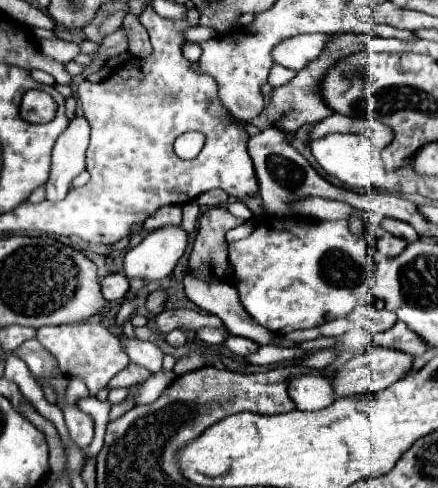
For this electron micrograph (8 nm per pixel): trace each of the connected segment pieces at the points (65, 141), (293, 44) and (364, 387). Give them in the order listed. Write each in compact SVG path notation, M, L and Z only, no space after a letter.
M76 116L52 150L50 178L46 182L46 200L60 202L70 190L72 180L86 168L84 152L88 148L90 126L84 116Z
M302 34L292 36L284 42L280 42L272 50L272 60L280 66L286 66L292 70L302 70L308 62L318 58L318 54L324 50L326 40L330 34Z
M368 346L368 350L360 356L354 356L350 362L340 366L332 378L332 390L336 398L344 396L360 396L360 394L372 394L380 392L388 386L392 386L396 380L400 380L412 366L412 356L398 352L398 350L388 350L380 346Z

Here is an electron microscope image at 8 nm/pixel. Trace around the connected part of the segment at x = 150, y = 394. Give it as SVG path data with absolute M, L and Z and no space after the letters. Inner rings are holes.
M160 370L160 372L156 372L156 374L152 374L142 386L140 386L140 390L138 390L138 394L136 394L136 404L150 404L150 402L154 402L162 392L164 392L164 388L168 386L168 384L172 384L172 380L176 378L176 374L170 370Z

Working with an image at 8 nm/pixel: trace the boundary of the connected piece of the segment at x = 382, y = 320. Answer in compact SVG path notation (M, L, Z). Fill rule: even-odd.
M358 306L350 314L350 320L360 324L362 328L366 328L370 332L384 332L384 330L394 326L396 314L388 312L388 310L376 310L372 306Z

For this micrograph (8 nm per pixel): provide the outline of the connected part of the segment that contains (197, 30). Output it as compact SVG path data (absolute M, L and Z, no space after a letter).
M196 26L189 29L185 33L185 38L187 38L187 33L189 40L191 40L191 42L196 43L201 43L217 36L216 30L203 26Z

